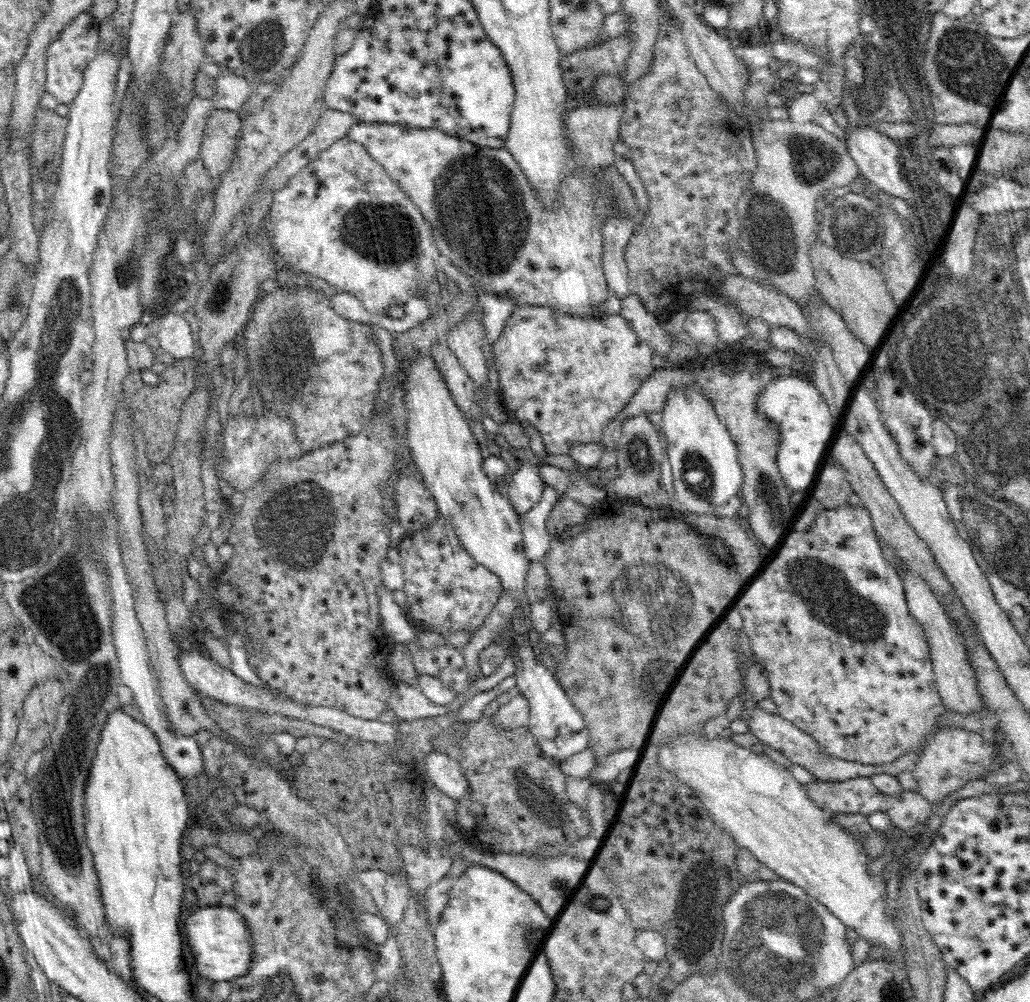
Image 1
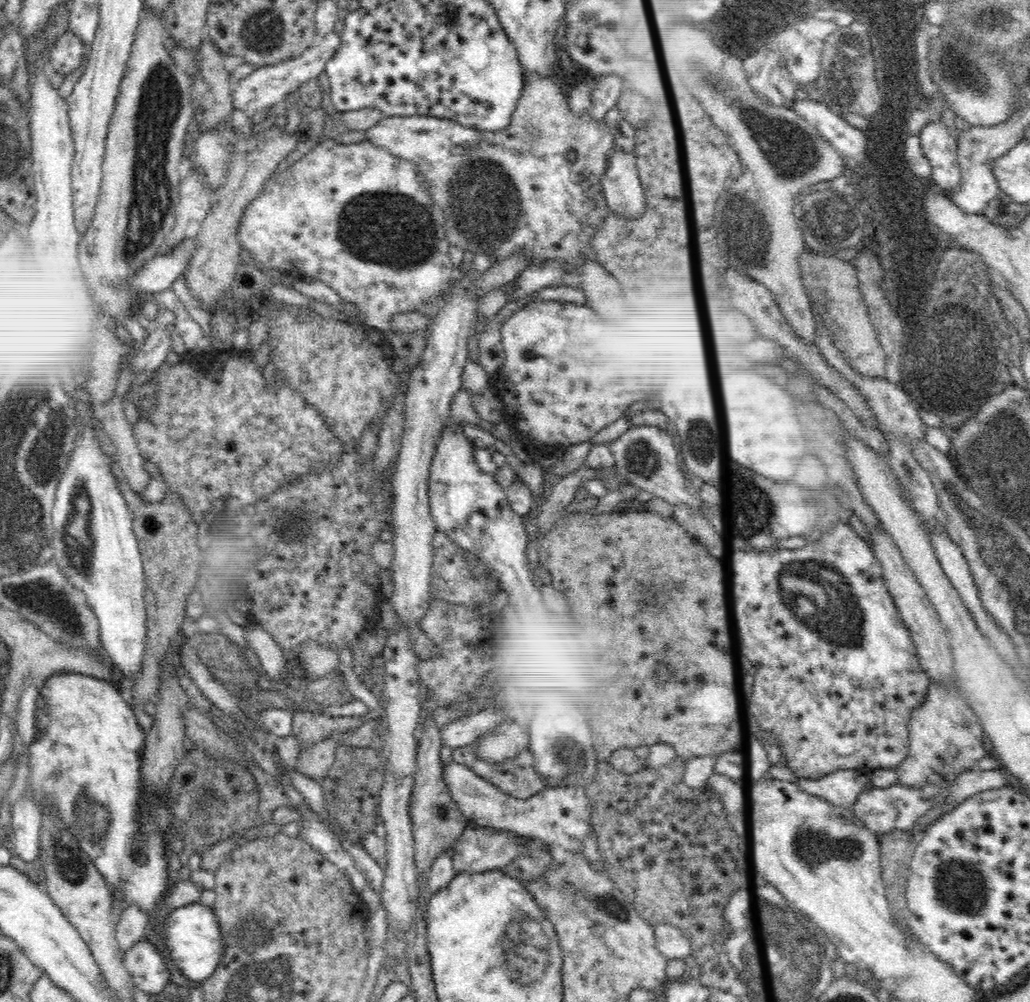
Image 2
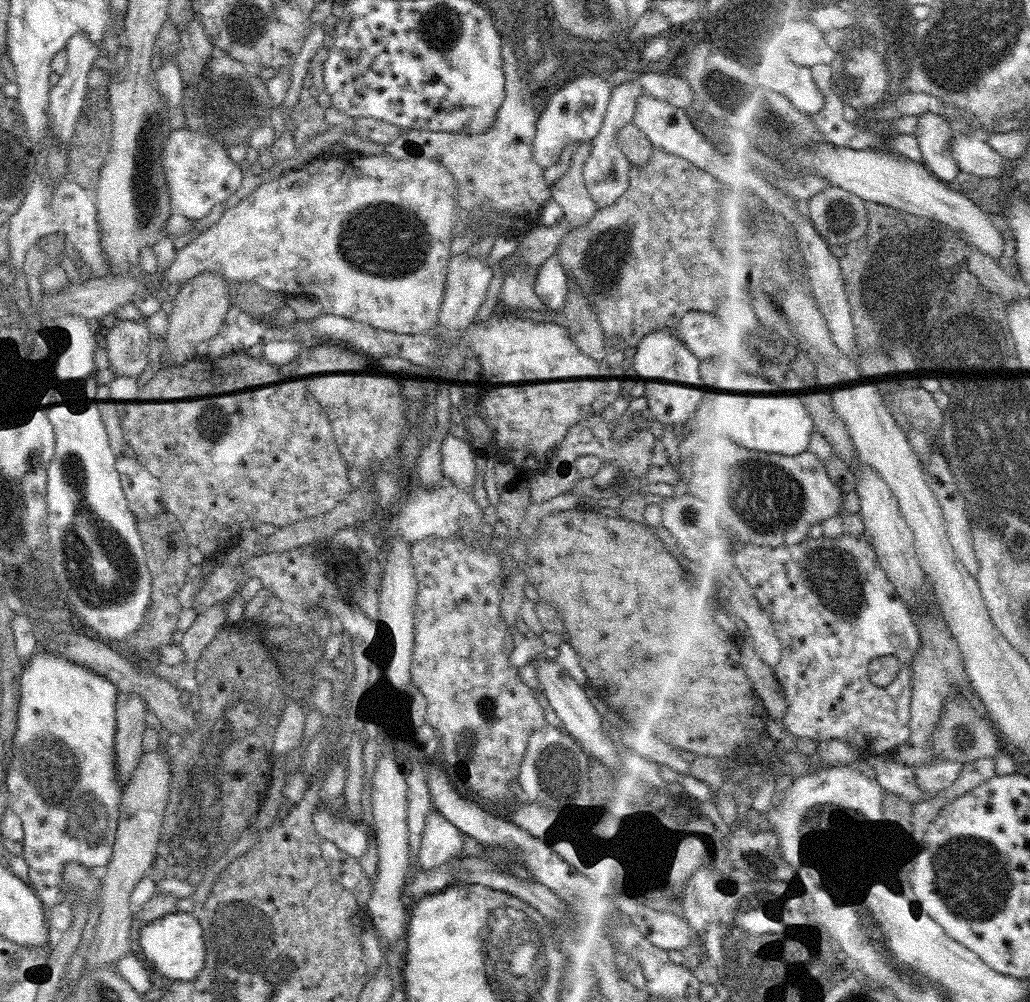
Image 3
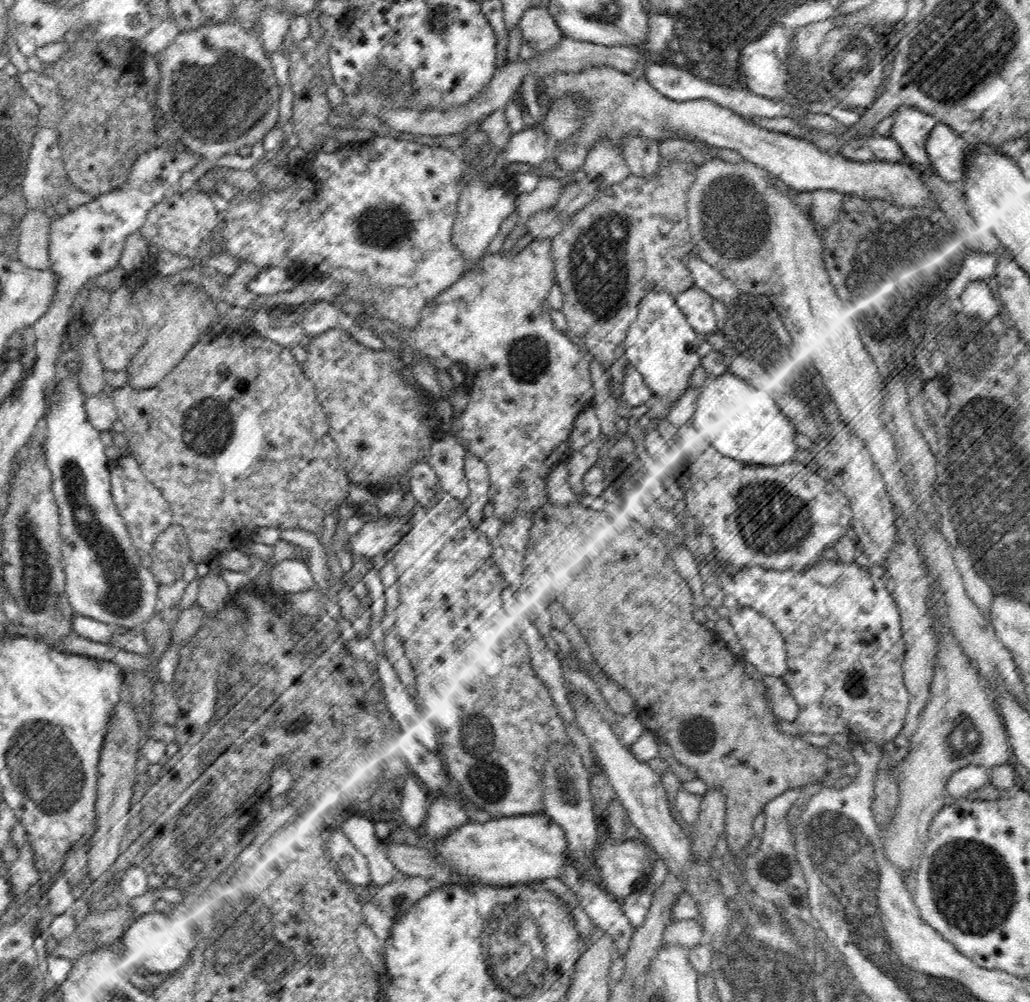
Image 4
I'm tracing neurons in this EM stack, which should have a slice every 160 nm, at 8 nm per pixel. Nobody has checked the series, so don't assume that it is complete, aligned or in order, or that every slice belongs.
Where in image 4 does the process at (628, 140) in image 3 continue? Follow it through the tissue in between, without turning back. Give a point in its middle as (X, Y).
(642, 156)

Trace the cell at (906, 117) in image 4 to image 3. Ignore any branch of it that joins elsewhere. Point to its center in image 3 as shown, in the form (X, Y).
(935, 134)

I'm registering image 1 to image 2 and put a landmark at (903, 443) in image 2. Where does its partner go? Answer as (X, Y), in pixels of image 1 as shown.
(902, 435)

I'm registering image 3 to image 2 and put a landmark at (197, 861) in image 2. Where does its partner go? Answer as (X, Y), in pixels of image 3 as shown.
(193, 864)

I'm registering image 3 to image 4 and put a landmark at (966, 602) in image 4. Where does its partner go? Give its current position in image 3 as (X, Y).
(963, 593)

